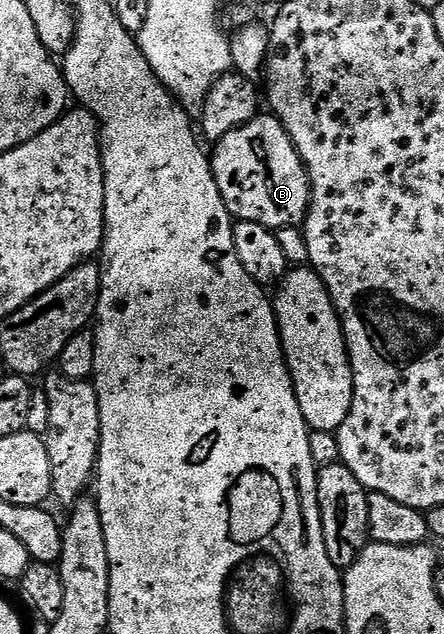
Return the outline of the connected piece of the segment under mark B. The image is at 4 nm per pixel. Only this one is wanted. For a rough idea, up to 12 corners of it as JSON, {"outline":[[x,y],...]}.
{"outline":[[279,120],[215,141],[233,221],[303,225],[308,171]]}

